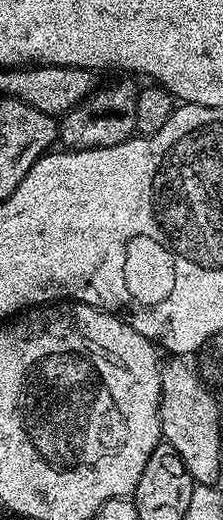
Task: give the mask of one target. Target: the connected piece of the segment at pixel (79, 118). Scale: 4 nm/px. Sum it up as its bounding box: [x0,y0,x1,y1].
[57,79,140,152]

